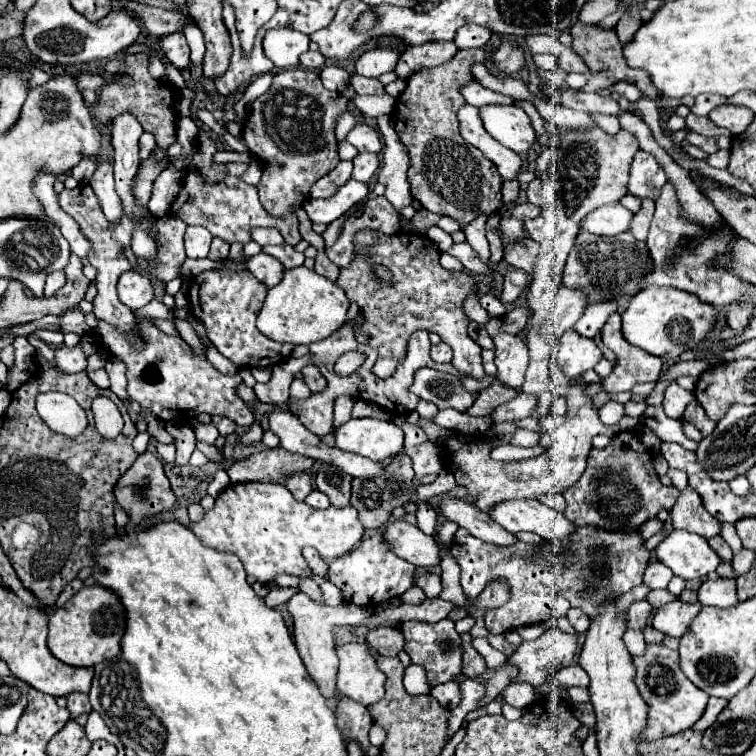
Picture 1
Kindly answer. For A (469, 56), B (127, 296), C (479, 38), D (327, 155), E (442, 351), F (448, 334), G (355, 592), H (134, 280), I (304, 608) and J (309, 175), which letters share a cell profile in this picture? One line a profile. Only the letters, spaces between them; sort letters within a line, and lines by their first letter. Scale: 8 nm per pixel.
A
B H
C
D J
E
F
G
I

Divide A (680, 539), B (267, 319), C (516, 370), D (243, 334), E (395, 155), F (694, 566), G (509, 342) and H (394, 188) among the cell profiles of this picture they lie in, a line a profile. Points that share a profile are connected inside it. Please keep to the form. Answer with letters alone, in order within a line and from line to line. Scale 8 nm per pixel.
A F
B
C G
D
E H

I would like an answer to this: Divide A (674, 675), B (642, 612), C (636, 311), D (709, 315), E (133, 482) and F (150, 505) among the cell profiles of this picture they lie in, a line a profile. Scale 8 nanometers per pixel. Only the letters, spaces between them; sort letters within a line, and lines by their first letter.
A
B
C D
E F

